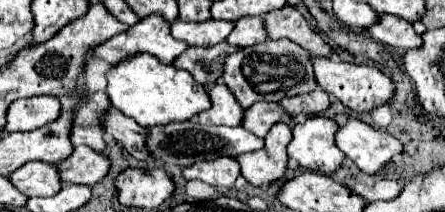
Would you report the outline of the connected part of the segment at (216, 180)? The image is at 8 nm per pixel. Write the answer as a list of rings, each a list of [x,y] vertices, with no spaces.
[[[235,158],[197,162],[197,166],[187,166],[183,170],[185,180],[203,180],[215,188],[233,188],[239,174],[239,162]]]

